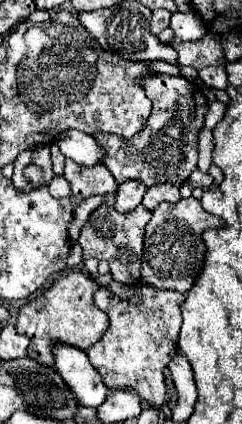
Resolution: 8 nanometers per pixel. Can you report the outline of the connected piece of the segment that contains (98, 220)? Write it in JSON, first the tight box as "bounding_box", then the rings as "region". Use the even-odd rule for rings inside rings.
{"bounding_box":[78,206,152,284],"region":[[[98,206],[86,226],[80,232],[78,244],[82,246],[84,258],[96,258],[96,260],[104,260],[110,266],[110,274],[112,280],[120,282],[120,284],[134,284],[136,280],[140,280],[140,262],[142,262],[142,240],[144,240],[144,226],[148,224],[152,212],[146,210],[144,206],[134,208],[128,214],[118,214],[112,206]]]}

